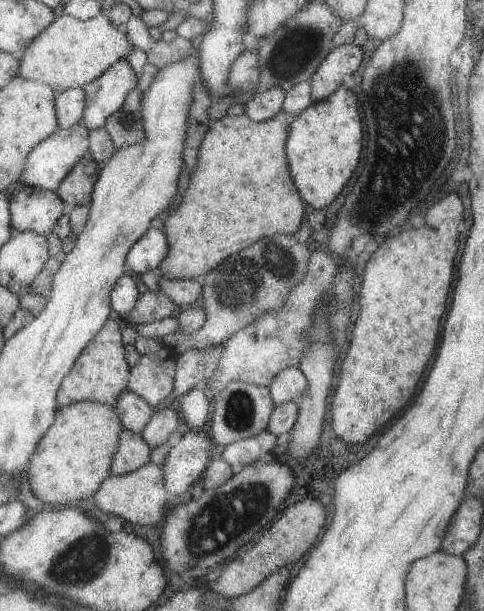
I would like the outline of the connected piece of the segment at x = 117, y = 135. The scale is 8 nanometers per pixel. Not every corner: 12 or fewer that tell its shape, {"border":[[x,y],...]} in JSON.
{"border":[[131,89],[103,129],[115,151],[143,141],[143,91]]}

